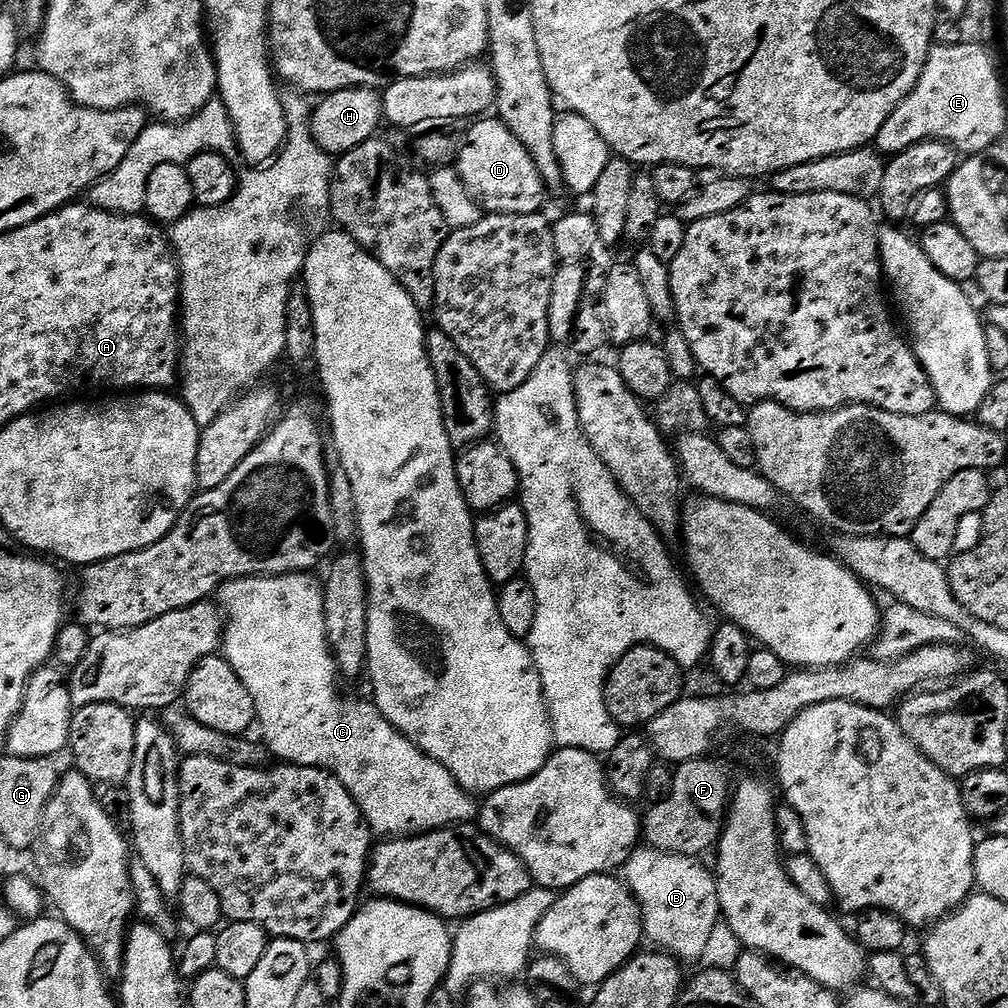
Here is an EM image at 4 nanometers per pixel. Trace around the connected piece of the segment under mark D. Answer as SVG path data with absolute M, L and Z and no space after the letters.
M480 118L465 136L458 148L455 168L460 171L462 182L473 198L484 207L485 213L513 216L534 214L544 207L546 189L530 150L518 142L518 138L498 118Z

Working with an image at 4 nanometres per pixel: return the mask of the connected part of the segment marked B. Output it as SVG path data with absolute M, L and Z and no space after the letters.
M638 846L622 869L624 884L640 907L645 937L680 962L702 959L712 944L716 923L719 925L722 920L716 877L700 862L691 856Z

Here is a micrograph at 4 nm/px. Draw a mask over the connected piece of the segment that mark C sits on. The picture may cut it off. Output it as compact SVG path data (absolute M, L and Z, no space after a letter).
M287 572L284 576L243 576L241 580L228 580L220 585L218 589L219 607L222 609L222 615L226 621L224 625L224 634L222 637L222 655L226 662L233 667L235 674L242 680L242 685L250 690L250 695L254 700L256 707L256 719L258 729L262 735L262 741L268 748L271 755L277 761L286 764L297 764L303 768L323 768L338 778L342 786L354 798L354 802L360 808L364 815L365 822L372 829L373 833L380 838L407 838L410 836L419 836L421 832L436 832L440 828L450 828L457 824L466 824L475 821L478 816L478 800L462 786L434 758L430 758L414 742L410 742L398 731L398 729L387 720L386 717L378 711L375 703L359 704L356 700L343 700L340 697L340 684L338 679L338 669L336 666L336 657L332 655L332 648L328 644L328 635L326 634L326 614L324 613L324 586L318 579L315 580L312 572Z

